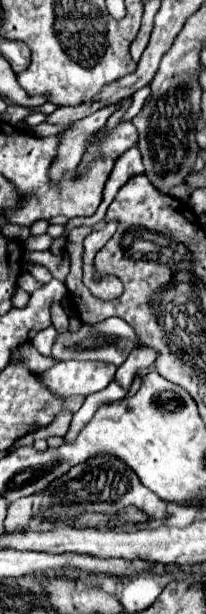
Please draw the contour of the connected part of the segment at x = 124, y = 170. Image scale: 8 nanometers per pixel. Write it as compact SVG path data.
M130 148L130 152L122 154L118 158L118 164L114 166L114 172L110 174L110 180L106 182L106 194L104 194L104 200L98 208L98 212L90 218L74 218L74 220L68 220L68 230L74 228L74 226L94 226L96 222L102 220L102 216L106 214L106 208L110 206L110 202L114 200L116 192L134 176L138 174L144 174L144 166L142 166L142 156L138 152L138 148Z

